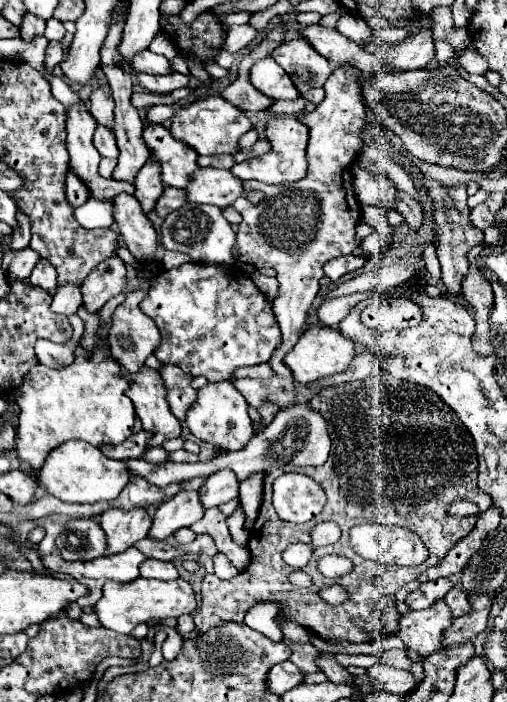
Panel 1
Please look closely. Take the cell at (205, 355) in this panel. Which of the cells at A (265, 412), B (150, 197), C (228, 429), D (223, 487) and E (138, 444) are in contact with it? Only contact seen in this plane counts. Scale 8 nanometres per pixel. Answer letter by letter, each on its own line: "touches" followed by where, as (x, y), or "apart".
A: apart
B: apart
C: touches (218, 381)
D: apart
E: apart

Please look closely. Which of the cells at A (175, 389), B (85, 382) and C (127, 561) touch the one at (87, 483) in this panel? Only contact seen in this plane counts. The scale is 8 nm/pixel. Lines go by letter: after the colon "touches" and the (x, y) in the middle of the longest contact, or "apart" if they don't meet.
A: apart
B: touches (63, 444)
C: apart

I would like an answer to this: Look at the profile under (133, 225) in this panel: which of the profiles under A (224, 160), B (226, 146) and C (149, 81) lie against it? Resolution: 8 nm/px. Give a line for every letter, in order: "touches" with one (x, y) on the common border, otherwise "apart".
A: apart
B: apart
C: apart

